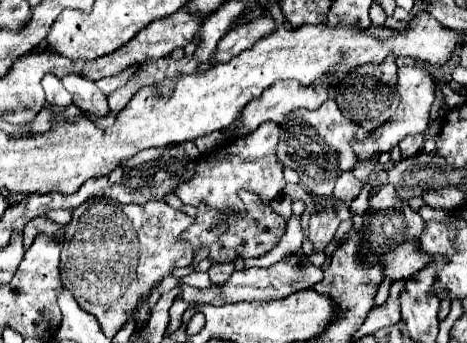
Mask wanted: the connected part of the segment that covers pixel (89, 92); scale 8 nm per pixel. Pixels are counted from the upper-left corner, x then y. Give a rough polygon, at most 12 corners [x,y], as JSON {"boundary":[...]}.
{"boundary":[[66,75],[62,85],[74,105],[90,115],[108,115],[106,95],[94,81]]}

